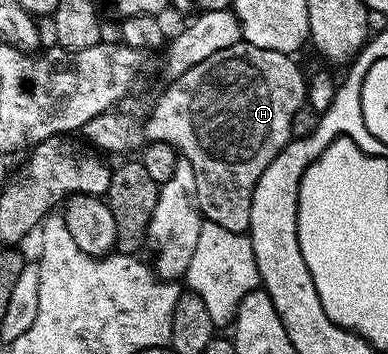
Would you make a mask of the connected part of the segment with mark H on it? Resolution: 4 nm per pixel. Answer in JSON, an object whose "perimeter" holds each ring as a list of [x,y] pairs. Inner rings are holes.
{"perimeter":[[[242,41],[229,45],[229,49],[221,49],[221,53],[205,57],[205,61],[197,61],[188,72],[170,80],[143,127],[147,143],[165,141],[193,165],[199,214],[206,222],[221,225],[221,229],[229,229],[236,237],[250,232],[257,181],[261,181],[261,173],[265,173],[267,166],[278,159],[291,142],[293,113],[307,102],[309,83],[306,78],[303,80],[303,71],[293,60],[291,55],[273,49],[257,49],[257,45]]]}

